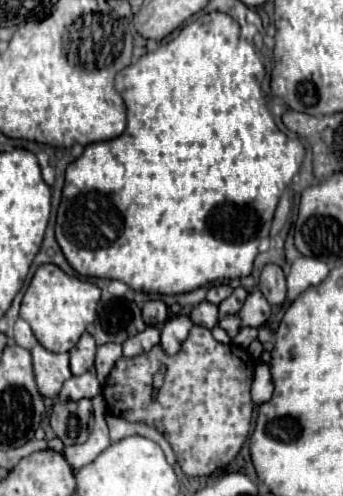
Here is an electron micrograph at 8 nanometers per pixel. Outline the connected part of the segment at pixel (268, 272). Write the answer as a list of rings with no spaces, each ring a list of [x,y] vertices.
[[[265,265],[261,271],[261,281],[259,281],[259,291],[265,295],[265,299],[271,305],[281,305],[285,301],[285,275],[279,265]]]

